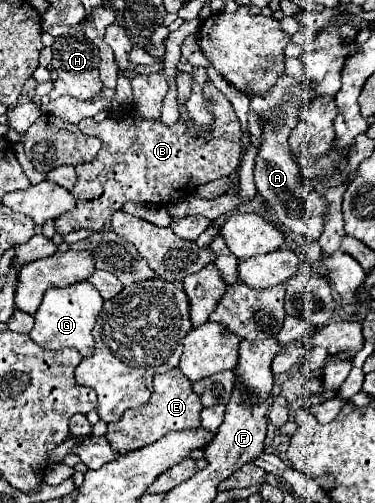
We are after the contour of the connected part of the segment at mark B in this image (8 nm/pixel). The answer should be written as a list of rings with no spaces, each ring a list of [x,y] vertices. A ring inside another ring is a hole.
[[[210,81],[204,85],[204,97],[212,101],[214,117],[208,141],[188,137],[184,117],[178,117],[174,125],[164,125],[160,119],[148,121],[146,117],[140,117],[136,109],[124,109],[120,115],[108,115],[100,123],[94,119],[80,121],[80,131],[98,137],[102,141],[102,149],[90,163],[76,165],[78,181],[70,191],[76,197],[76,207],[56,219],[56,231],[60,235],[68,235],[78,229],[102,231],[110,227],[112,213],[118,211],[126,201],[168,205],[192,195],[196,187],[236,171],[242,155],[240,121],[230,101]]]

